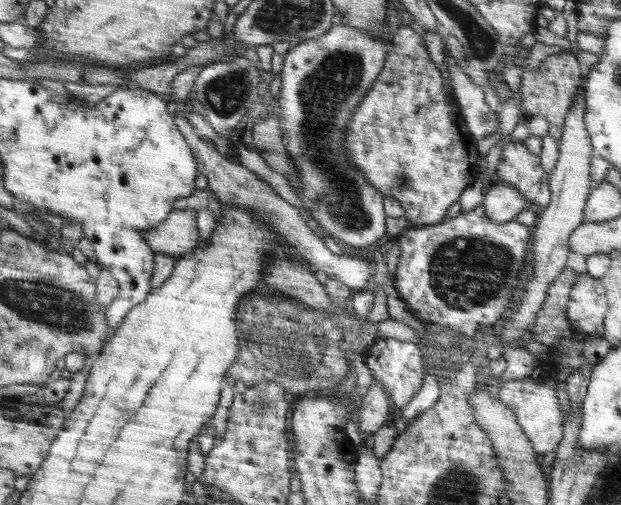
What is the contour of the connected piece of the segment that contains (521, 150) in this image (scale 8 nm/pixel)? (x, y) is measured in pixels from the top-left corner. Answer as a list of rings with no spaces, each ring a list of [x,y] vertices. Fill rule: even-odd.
[[[508,141],[496,166],[496,181],[516,187],[526,199],[546,207],[552,199],[549,175],[522,141]]]

